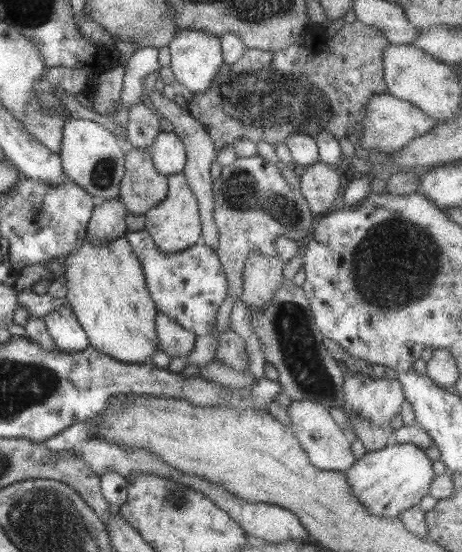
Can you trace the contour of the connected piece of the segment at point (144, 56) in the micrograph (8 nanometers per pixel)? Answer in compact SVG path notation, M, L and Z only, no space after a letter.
M142 47L127 61L124 66L119 104L129 107L142 101L142 85L147 74L158 71L161 67L157 62L158 50Z

